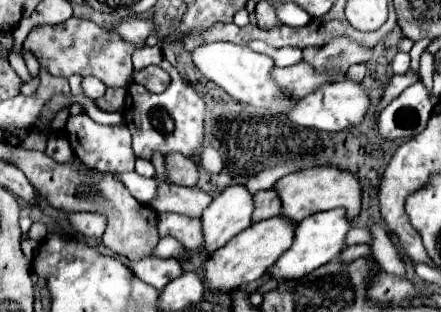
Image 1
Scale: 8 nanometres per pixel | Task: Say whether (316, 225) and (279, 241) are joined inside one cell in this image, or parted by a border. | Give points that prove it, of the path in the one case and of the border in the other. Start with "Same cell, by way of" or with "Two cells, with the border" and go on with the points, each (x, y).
Two cells, with the border (265, 277), (268, 267), (275, 265), (276, 261), (282, 256), (282, 253), (287, 252), (287, 250), (292, 246), (297, 222)

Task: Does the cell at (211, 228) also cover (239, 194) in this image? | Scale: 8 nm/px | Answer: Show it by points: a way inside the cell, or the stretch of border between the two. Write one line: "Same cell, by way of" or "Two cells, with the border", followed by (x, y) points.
Same cell, by way of (218, 223)

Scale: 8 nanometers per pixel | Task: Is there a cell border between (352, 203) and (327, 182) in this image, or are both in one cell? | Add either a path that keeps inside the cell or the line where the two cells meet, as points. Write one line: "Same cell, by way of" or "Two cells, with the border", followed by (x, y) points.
Same cell, by way of (342, 190)

